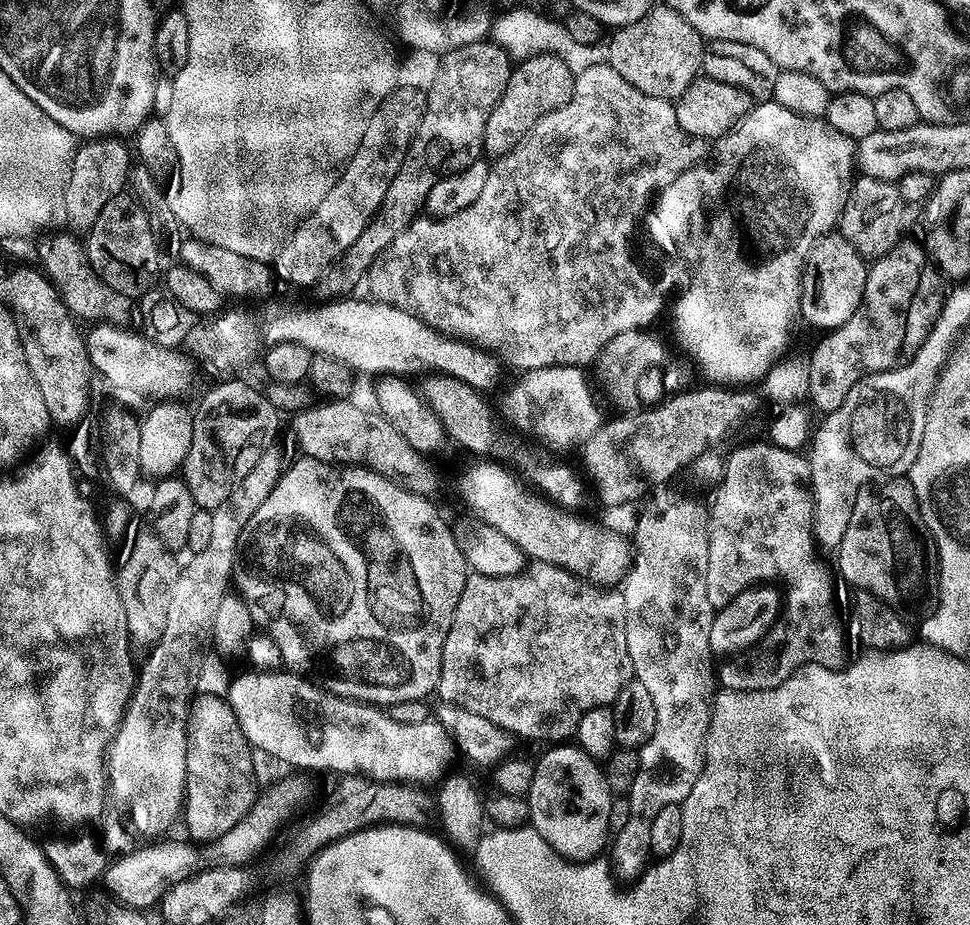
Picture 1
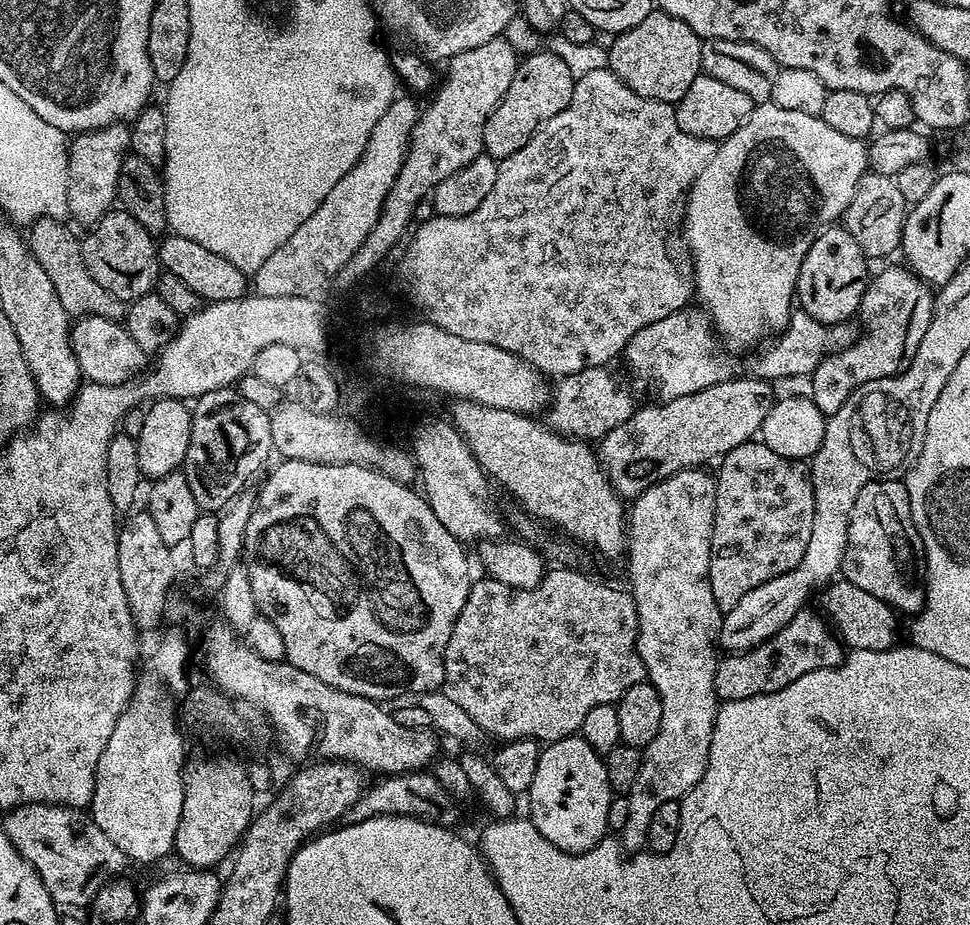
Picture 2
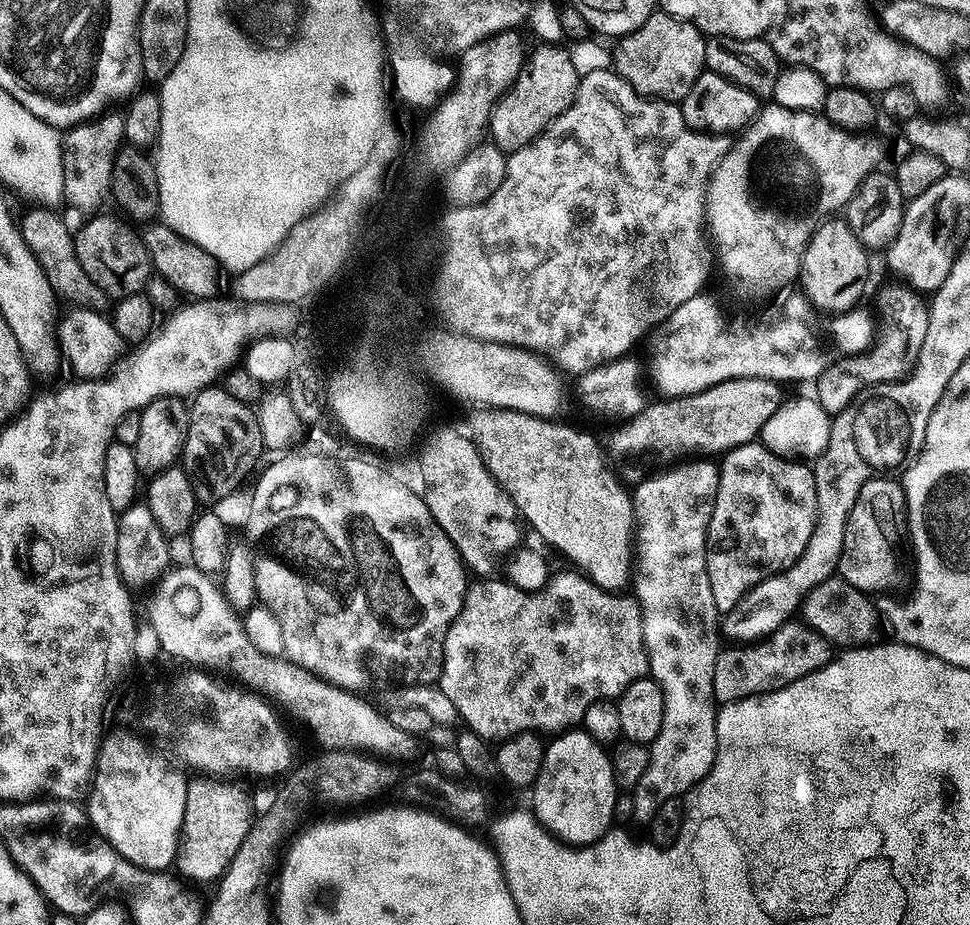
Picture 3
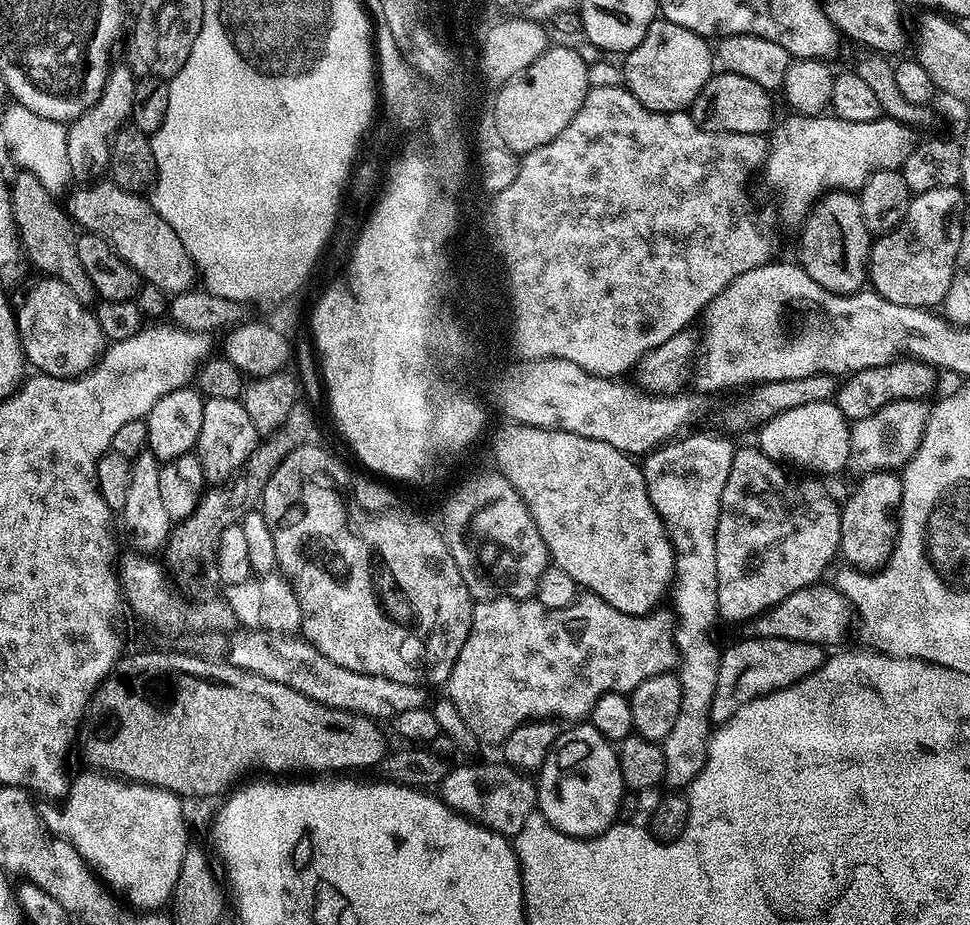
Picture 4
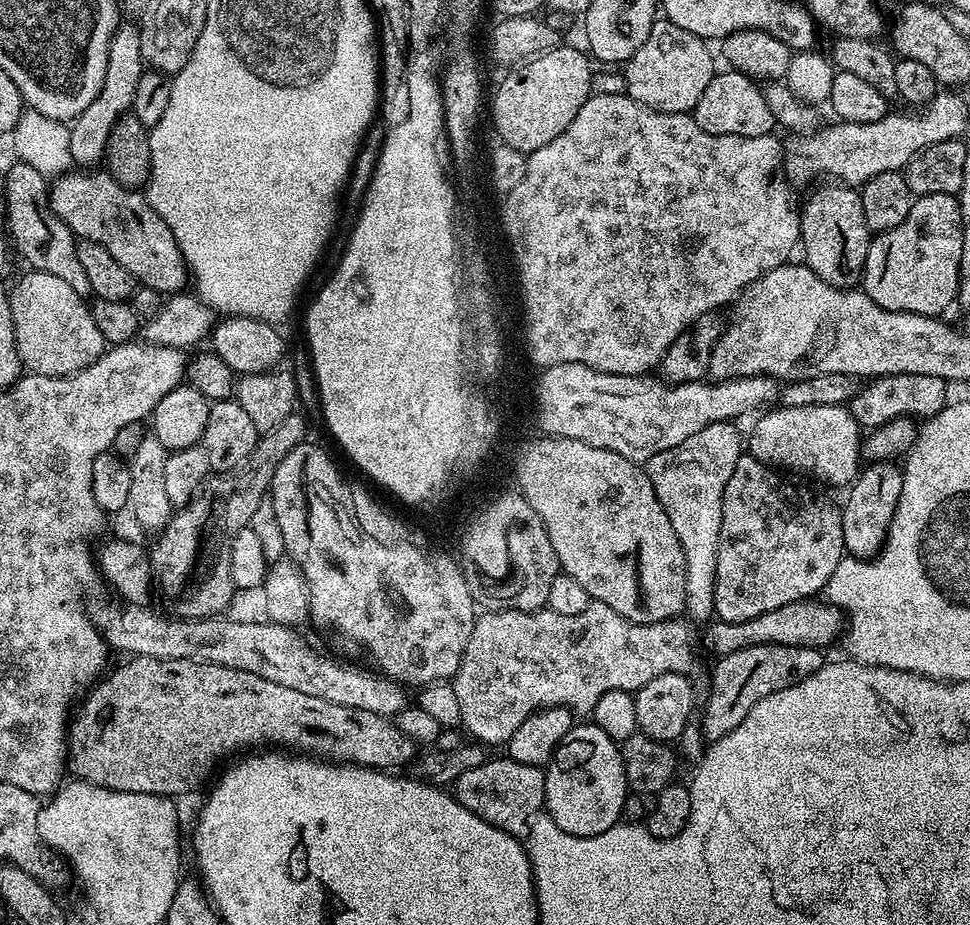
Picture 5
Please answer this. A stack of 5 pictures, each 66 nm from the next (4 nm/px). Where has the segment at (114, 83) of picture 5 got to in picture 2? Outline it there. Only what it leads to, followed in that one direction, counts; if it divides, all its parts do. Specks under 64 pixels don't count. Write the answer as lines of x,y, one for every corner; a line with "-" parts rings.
120,122
71,137
68,146
68,212
78,223
83,226
97,224
117,203
116,187
129,148
129,129

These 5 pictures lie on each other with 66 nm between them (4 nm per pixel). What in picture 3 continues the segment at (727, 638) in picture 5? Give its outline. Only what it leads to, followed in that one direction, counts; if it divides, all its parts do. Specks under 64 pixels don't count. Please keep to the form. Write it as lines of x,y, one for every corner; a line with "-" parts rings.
833,574
818,586
814,586
804,596
802,605
803,623
817,632
823,640
840,650
862,648
873,643
876,632
878,610
872,606
865,593
850,586
839,575

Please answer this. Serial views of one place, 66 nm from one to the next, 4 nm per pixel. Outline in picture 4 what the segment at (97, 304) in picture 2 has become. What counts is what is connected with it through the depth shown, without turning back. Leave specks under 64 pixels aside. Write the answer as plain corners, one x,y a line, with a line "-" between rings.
17,171
15,175
16,181
13,179
10,184
12,209
27,263
31,267
33,264
45,277
61,280
66,290
70,290
70,294
74,294
80,304
95,305
98,300
96,287
90,282
90,274
82,270
76,249
78,232
72,217
62,207
61,201
38,182
38,178
34,178
29,172

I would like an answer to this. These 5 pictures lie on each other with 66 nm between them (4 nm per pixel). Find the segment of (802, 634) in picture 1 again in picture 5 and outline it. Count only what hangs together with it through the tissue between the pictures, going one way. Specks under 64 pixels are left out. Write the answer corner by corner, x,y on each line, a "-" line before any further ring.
763,644
750,646
746,650
734,650
734,654
719,657
715,661
716,669
712,672
708,701
704,704
703,739
708,742
722,739
738,726
738,722
742,722
742,718
746,718
746,714
750,714
754,702
766,698
766,694
786,690
786,686
794,686
810,678
810,674
814,674
826,663
824,655
818,648

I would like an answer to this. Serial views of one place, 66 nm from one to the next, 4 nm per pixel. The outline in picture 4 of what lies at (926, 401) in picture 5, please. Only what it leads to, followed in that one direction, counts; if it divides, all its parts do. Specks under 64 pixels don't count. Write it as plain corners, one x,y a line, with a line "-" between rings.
897,358
891,364
883,364
877,368
867,368
861,372
853,372
843,381
834,403
844,419
855,422
874,414
882,406
895,400
924,400
932,392
936,384
937,369
931,364
915,358

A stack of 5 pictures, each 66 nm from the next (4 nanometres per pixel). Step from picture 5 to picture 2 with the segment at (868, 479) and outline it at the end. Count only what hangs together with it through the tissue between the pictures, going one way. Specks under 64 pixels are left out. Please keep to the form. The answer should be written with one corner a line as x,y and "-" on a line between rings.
899,479
872,480
866,486
862,486
862,490
858,494
858,502
854,502
854,510
848,523
846,550
842,561
843,579
866,590
866,594
874,594
874,598
885,600
897,613
919,613
920,609
924,607
926,588
922,583
921,573
920,576
916,573
916,564
918,568
916,548
918,549
918,540
914,535
907,483
901,482

